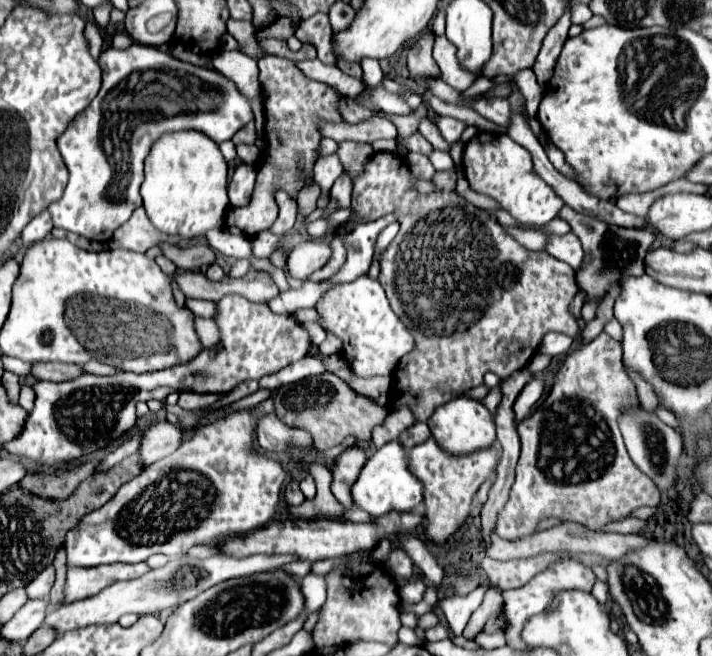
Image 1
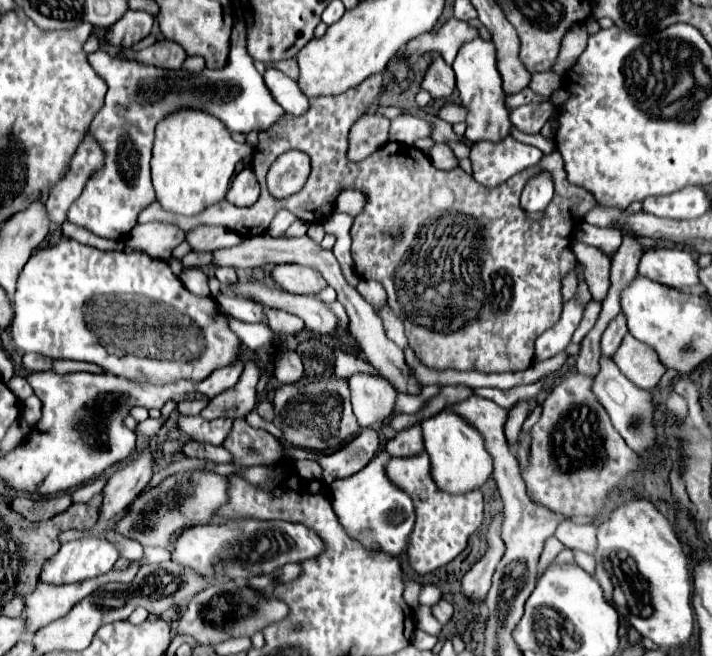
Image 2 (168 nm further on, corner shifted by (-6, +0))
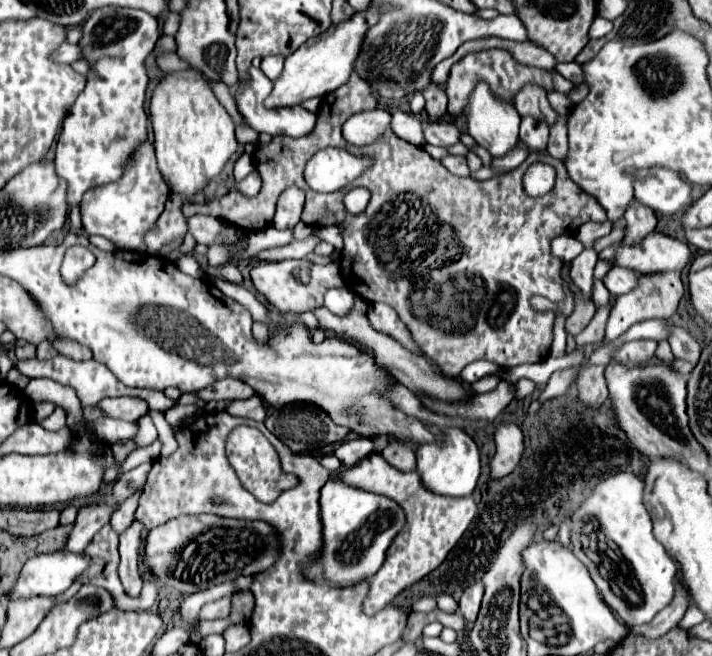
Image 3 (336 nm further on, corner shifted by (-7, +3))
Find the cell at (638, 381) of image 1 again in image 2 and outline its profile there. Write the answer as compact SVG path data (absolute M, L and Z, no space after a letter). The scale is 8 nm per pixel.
M630 333L624 335L622 345L614 355L614 363L618 369L640 389L652 389L658 385L662 375L666 373L664 365L658 361L658 355Z

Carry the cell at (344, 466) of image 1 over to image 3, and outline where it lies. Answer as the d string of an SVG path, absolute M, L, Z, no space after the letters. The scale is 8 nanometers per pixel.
M355 438L349 442L343 442L337 450L335 456L341 460L343 468L351 468L357 462L361 462L365 456L369 456L373 452L373 442L367 438Z

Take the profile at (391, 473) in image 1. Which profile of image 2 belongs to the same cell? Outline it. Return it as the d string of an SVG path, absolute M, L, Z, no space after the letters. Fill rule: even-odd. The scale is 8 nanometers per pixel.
M382 449L362 471L354 473L352 477L334 481L330 485L330 501L340 523L352 537L364 541L368 549L376 547L390 553L392 557L398 557L404 551L406 539L414 529L416 509L412 505L412 499L408 499L408 493L398 485L394 485L386 475L388 461L390 453ZM334 487L336 487L336 497L334 497Z

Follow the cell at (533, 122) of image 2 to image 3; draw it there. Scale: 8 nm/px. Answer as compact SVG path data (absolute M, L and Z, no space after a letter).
M531 116L521 118L521 142L533 152L545 152L549 140L549 126Z

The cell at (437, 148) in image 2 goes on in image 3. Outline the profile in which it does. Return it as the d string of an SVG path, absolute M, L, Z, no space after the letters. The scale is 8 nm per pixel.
M445 156L441 160L441 164L455 176L469 176L469 166L467 166L467 160L461 158L461 156Z

